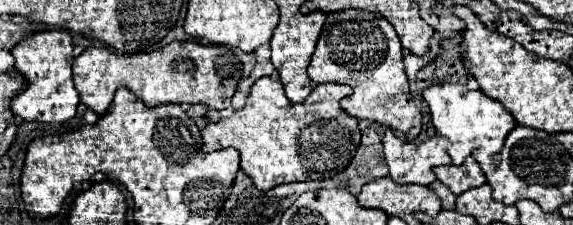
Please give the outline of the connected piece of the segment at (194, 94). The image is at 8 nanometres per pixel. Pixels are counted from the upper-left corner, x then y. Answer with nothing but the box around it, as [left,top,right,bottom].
[72,41,242,115]

